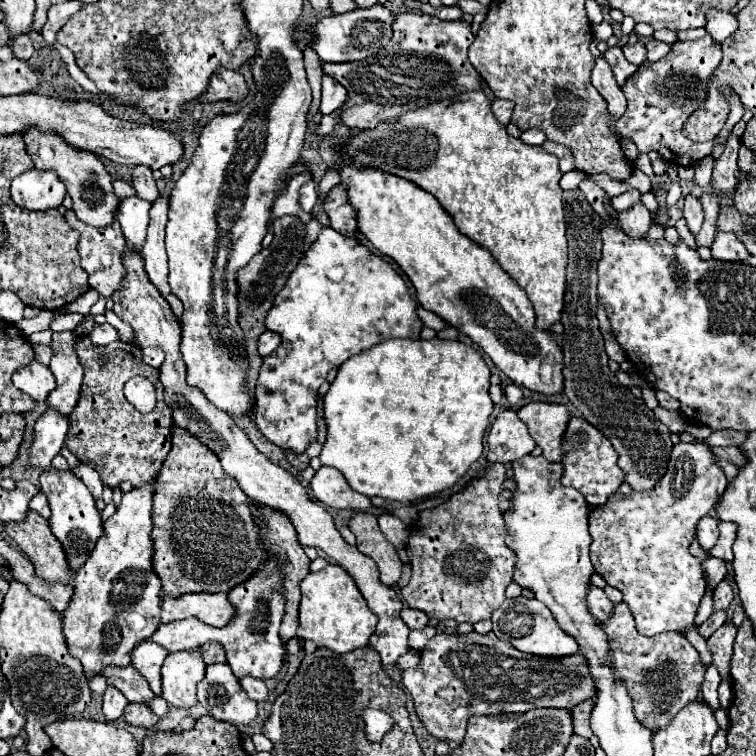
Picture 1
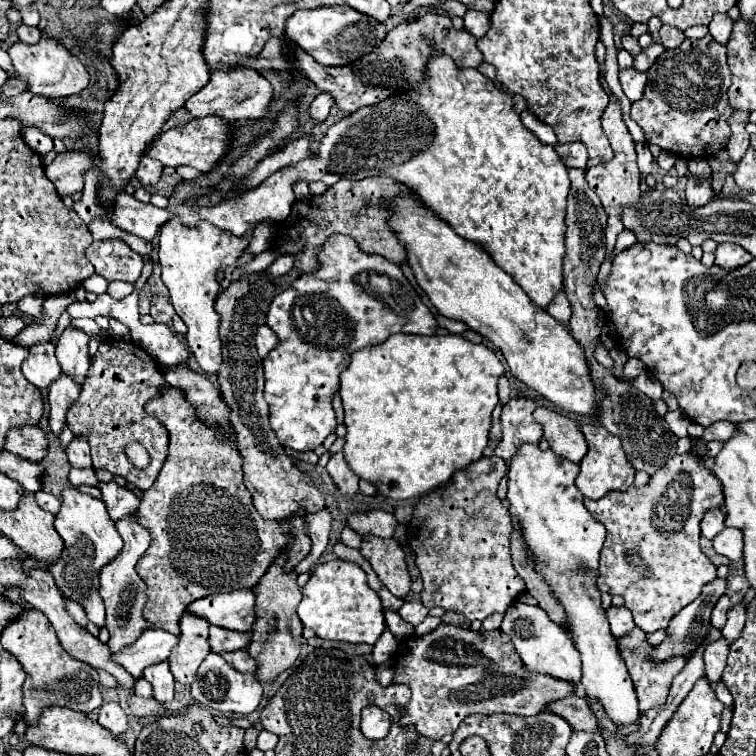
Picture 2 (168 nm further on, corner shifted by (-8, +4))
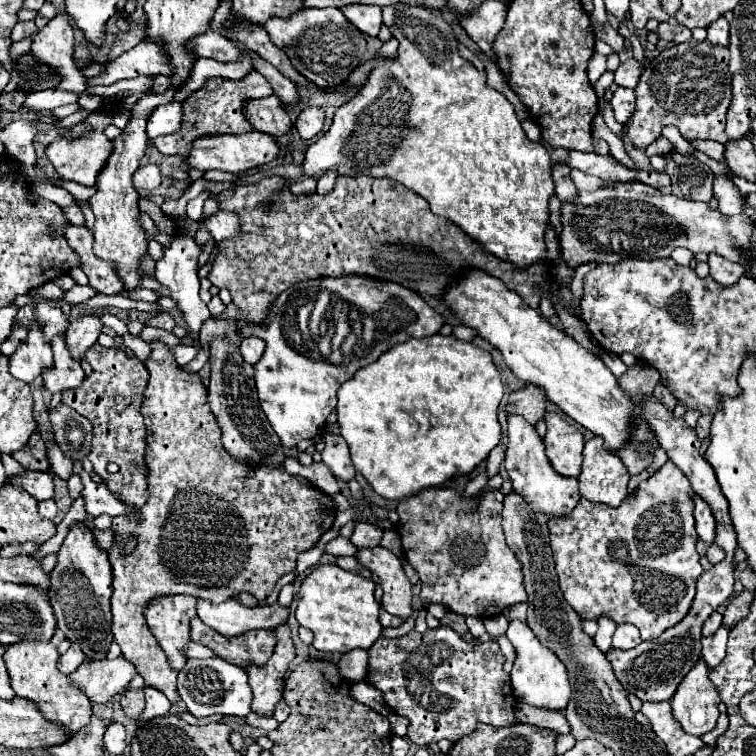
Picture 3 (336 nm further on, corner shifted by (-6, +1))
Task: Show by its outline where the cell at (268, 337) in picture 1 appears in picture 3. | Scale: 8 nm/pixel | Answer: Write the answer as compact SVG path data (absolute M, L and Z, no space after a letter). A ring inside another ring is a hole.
M244 337L240 343L240 353L250 365L254 365L260 359L262 351L264 351L264 343L258 337Z

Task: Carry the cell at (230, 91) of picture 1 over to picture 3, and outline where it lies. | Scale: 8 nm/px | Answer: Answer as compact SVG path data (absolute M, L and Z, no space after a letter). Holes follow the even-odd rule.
M276 95L250 101L244 107L244 115L246 115L246 119L250 119L250 123L254 125L256 131L268 133L272 137L286 135L292 127L292 121L290 121L286 109L282 109L282 103Z

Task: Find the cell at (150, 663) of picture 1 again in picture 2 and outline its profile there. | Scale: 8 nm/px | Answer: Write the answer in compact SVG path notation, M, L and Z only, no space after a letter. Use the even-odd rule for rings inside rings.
M166 662L148 666L144 670L144 678L154 686L154 698L160 704L168 704L172 700L172 696L174 696L174 678L172 678Z

